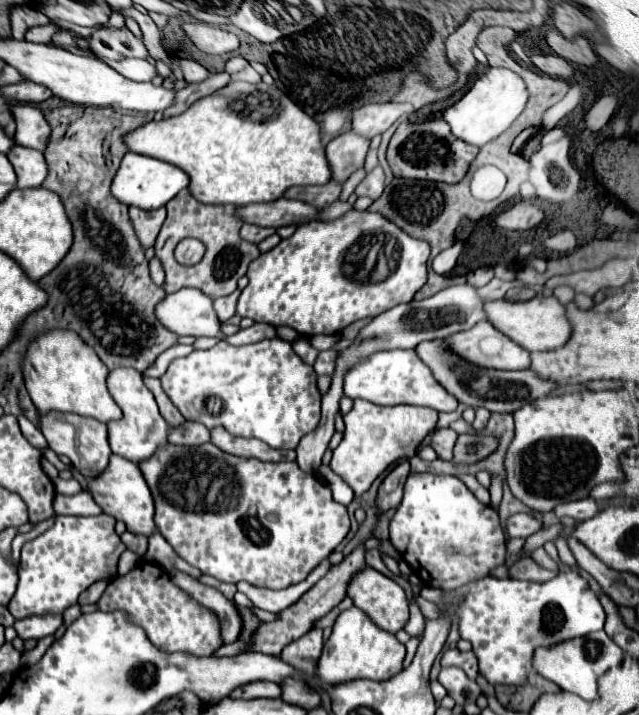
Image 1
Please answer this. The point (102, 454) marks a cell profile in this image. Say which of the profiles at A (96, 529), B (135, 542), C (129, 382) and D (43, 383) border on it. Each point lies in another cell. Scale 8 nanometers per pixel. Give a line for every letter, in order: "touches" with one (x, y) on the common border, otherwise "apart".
A: apart
B: apart
C: touches (108, 440)
D: touches (75, 415)

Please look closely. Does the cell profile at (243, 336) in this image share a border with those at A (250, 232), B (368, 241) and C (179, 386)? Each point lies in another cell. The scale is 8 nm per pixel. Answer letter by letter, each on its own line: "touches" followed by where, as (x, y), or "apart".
A: apart
B: touches (266, 323)
C: touches (249, 343)

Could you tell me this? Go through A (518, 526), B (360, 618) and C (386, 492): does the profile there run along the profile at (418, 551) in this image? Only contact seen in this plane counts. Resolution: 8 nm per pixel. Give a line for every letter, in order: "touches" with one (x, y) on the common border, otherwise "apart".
A: touches (504, 530)
B: apart
C: touches (402, 490)

